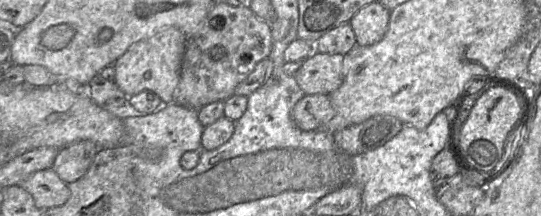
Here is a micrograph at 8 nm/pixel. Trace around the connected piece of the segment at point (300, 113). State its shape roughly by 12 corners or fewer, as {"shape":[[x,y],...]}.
{"shape":[[304,95],[292,119],[304,131],[334,116],[330,96]]}

